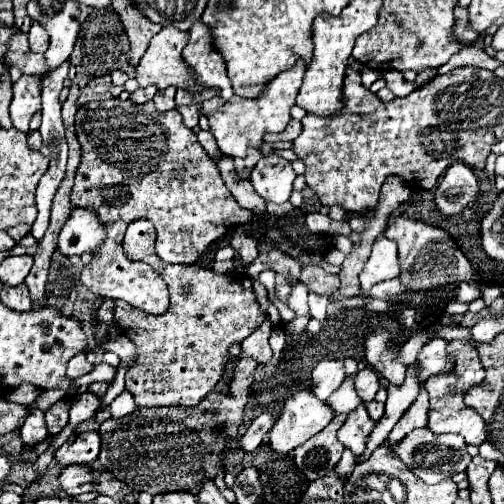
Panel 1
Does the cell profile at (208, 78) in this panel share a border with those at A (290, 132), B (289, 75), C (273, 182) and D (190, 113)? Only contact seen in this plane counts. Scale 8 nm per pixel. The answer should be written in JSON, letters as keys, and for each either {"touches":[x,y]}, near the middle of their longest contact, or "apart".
{"A":"apart","B":{"touches":[224,98]},"C":"apart","D":"apart"}

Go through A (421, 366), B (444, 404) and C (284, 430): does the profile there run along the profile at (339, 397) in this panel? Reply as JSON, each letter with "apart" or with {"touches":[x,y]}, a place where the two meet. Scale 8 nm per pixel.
{"A":"apart","B":"apart","C":{"touches":[331,407]}}

